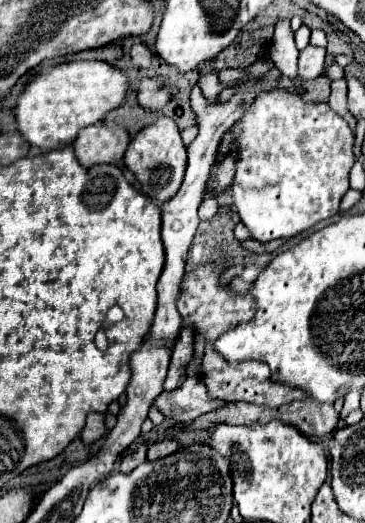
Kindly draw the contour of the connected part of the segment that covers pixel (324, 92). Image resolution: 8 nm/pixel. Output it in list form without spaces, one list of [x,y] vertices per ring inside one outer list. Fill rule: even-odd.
[[[326,75],[314,79],[314,81],[304,81],[300,85],[296,85],[296,91],[310,99],[310,101],[328,101],[330,95],[330,79]]]

